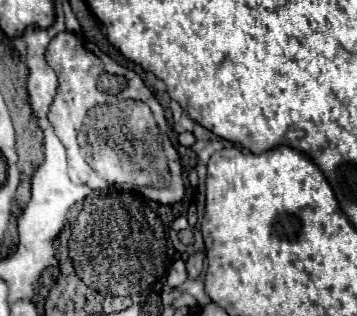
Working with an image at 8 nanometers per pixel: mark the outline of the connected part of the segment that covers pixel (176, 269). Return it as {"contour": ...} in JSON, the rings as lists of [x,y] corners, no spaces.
{"contour":[[[177,260],[177,262],[171,266],[171,272],[169,272],[169,276],[167,276],[167,284],[175,288],[175,286],[181,286],[185,280],[187,280],[185,262],[183,262],[183,260]]]}

